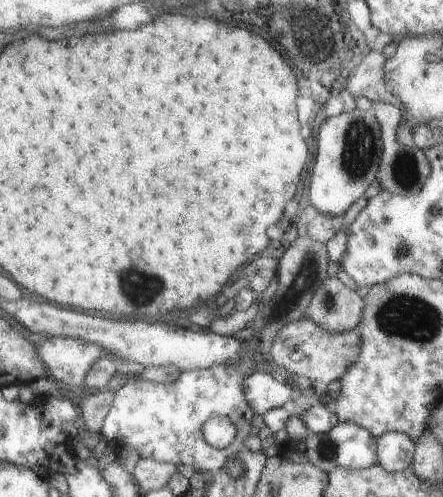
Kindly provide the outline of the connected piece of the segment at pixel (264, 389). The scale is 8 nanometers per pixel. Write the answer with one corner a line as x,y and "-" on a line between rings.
268,370
252,372
243,380
243,398
255,414
281,407
291,398
292,384
279,379

